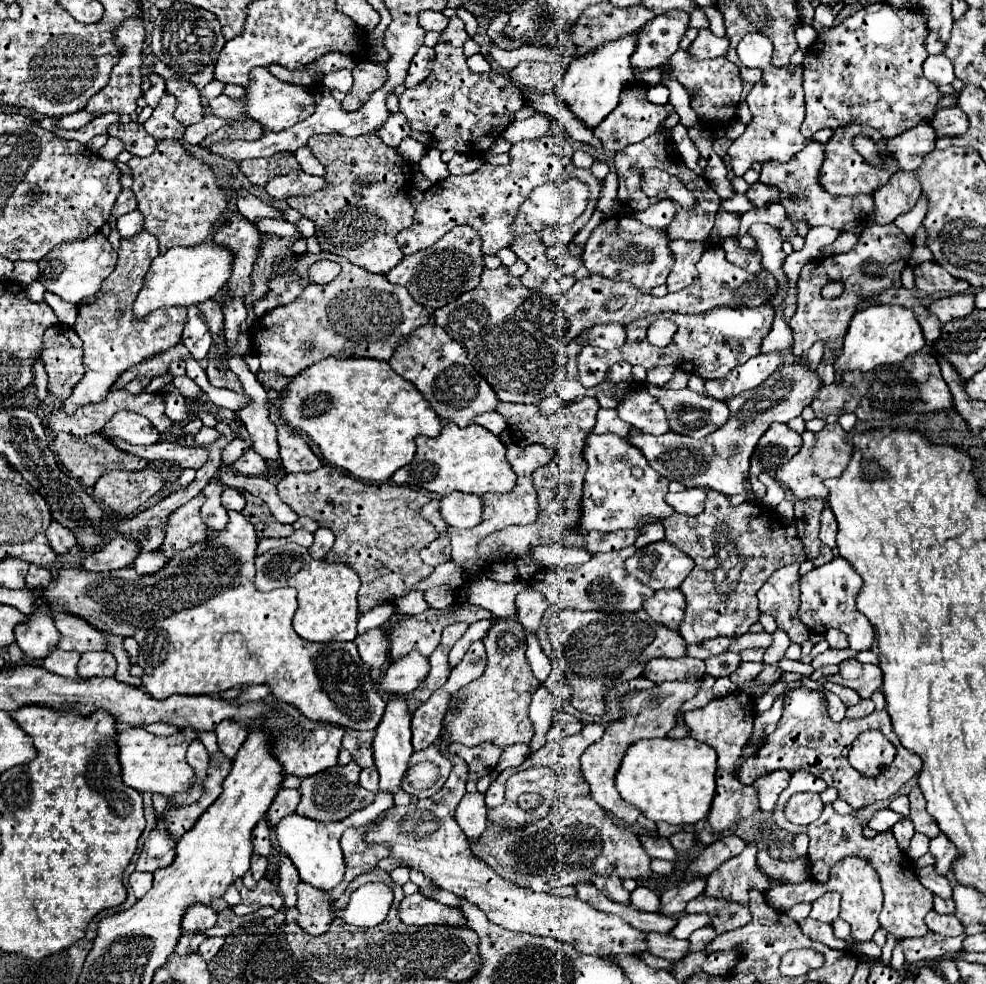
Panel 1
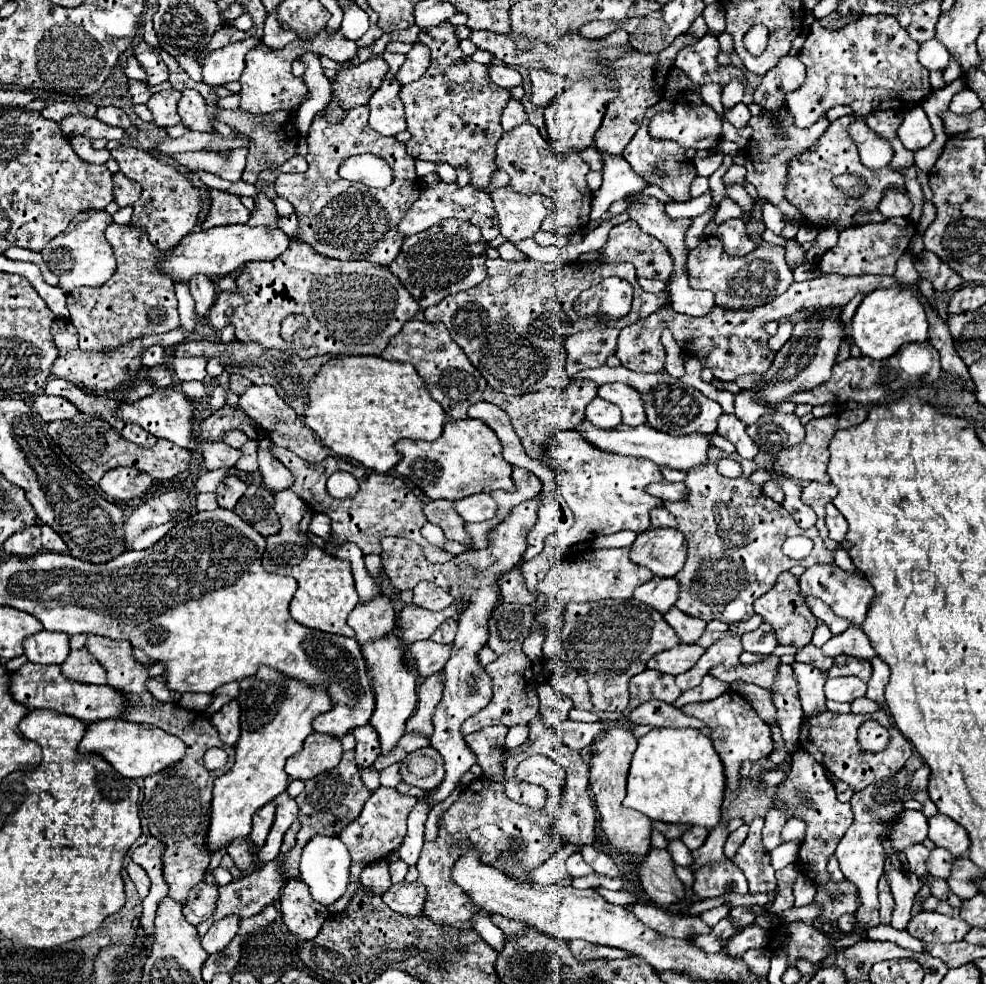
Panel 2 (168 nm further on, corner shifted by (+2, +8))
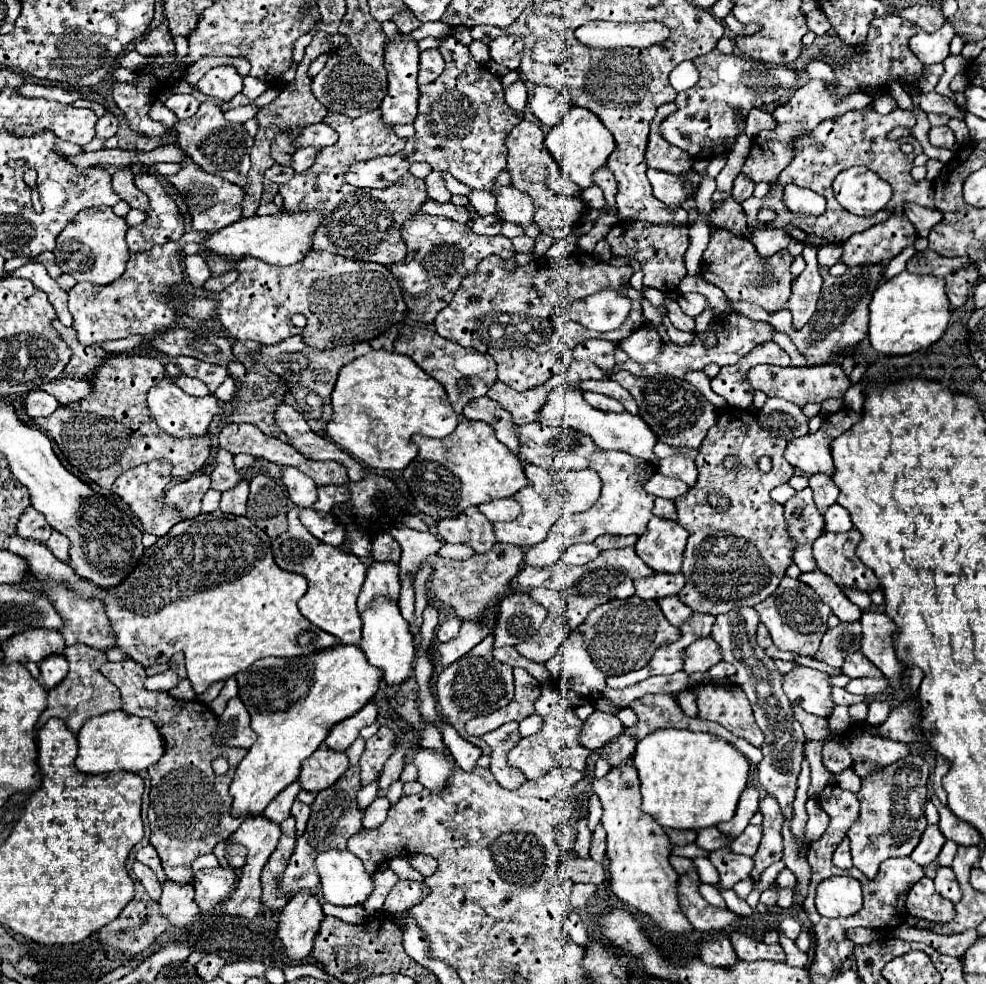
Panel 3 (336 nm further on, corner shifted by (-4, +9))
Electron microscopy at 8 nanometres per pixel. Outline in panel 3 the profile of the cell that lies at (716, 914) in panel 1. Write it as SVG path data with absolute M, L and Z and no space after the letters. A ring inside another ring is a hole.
M727 846L711 852L709 860L719 872L719 890L731 890L739 880L749 878L753 870L753 860L749 856L739 856Z

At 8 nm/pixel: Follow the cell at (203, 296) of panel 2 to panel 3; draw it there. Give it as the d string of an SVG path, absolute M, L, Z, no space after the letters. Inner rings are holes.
M195 254L195 256L185 256L183 258L183 264L185 264L185 272L187 272L187 278L189 282L195 286L195 288L203 288L203 284L209 280L211 276L211 270L207 266L207 262L203 260L203 256Z

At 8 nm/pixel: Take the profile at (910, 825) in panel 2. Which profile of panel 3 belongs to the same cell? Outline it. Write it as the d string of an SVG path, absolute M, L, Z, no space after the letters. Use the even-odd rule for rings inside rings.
M929 824L921 836L921 842L917 844L917 848L911 852L911 860L917 862L919 866L925 866L925 864L931 864L937 854L941 852L941 846L945 844L945 836L941 834L939 826L935 824Z

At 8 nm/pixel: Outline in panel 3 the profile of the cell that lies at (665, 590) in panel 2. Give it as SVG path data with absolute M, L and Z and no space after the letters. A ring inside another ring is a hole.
M657 572L651 578L641 578L635 582L635 590L639 598L653 598L653 600L661 600L667 596L675 596L681 592L681 588L685 586L685 578L683 574L661 574Z

